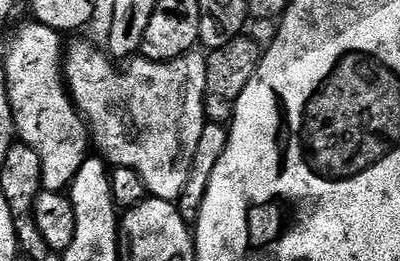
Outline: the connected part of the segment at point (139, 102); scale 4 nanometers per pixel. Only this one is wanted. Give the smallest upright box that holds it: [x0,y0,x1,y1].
[64,41,207,202]

